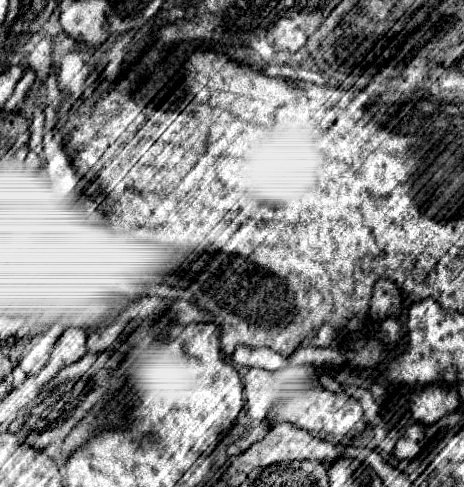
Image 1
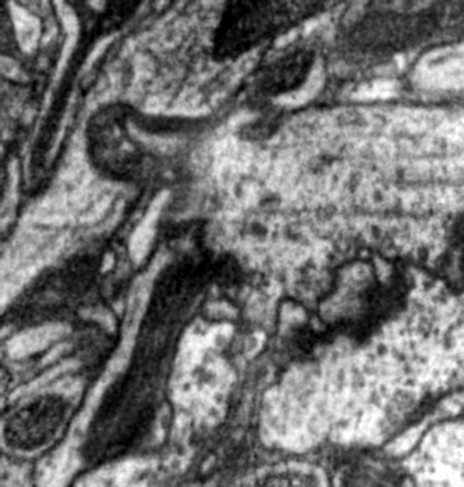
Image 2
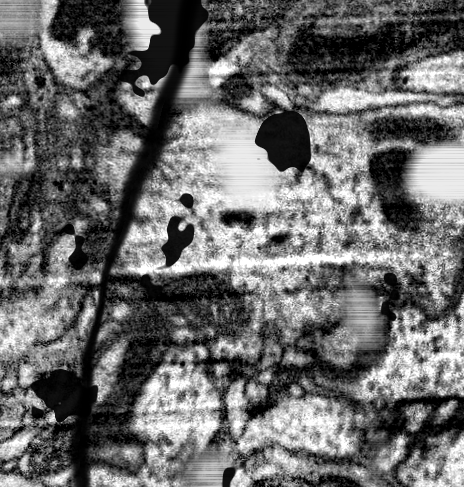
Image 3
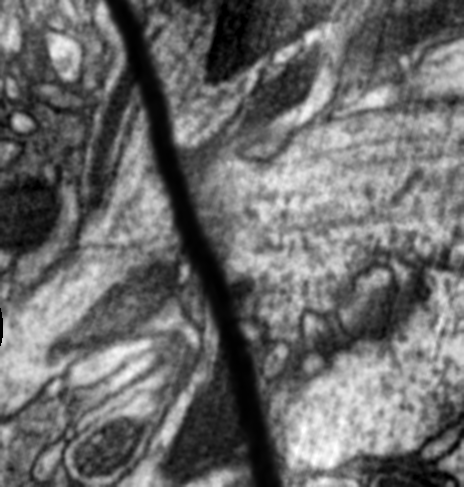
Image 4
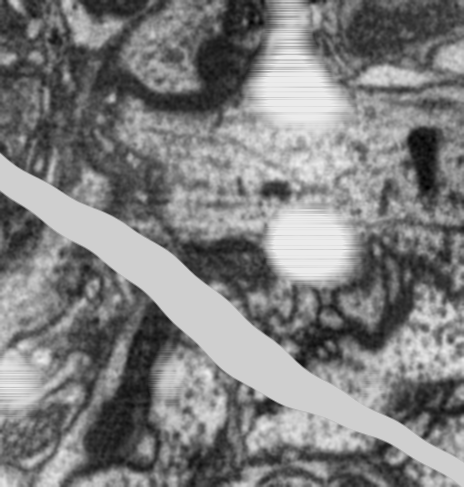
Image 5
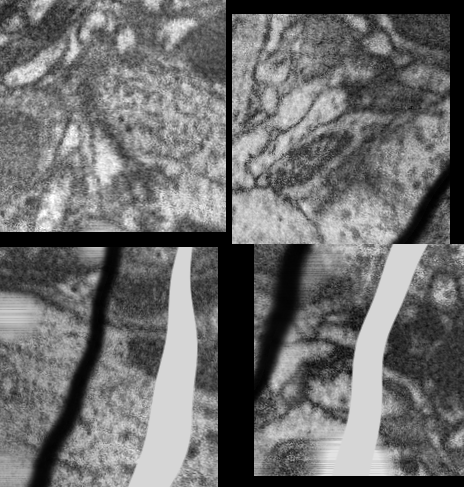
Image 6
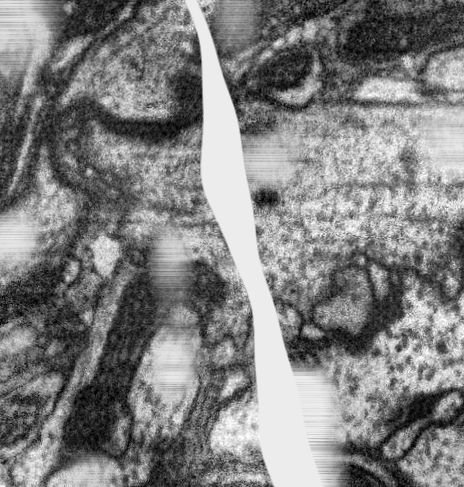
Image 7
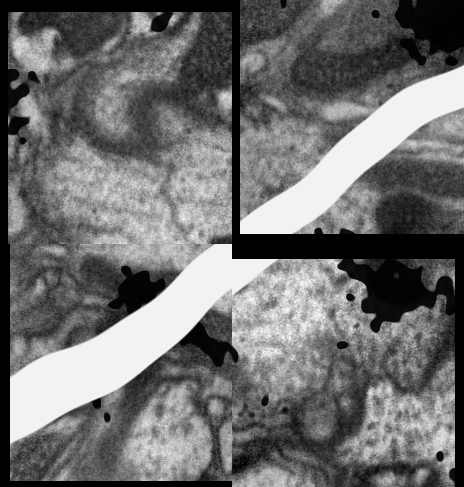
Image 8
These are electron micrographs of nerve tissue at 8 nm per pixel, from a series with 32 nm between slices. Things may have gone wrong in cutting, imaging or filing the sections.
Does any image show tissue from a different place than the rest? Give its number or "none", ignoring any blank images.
none

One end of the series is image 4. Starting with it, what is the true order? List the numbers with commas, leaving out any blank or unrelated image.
4, 2, 7, 5, 3, 8, 1, 6

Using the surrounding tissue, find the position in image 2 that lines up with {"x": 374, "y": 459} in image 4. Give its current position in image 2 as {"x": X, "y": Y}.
{"x": 340, "y": 449}

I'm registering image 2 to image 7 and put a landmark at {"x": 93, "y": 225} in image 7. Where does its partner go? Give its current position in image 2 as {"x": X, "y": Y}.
{"x": 129, "y": 218}

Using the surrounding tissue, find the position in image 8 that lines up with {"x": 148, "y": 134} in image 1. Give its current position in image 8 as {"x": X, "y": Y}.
{"x": 107, "y": 178}

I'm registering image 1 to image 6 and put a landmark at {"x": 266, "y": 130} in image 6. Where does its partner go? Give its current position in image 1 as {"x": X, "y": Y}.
{"x": 9, "y": 377}

